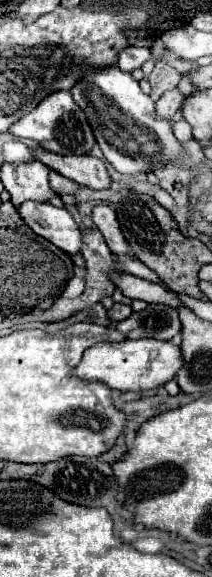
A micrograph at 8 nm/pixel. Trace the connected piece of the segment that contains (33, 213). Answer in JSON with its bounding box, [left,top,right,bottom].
[18,202,82,256]

